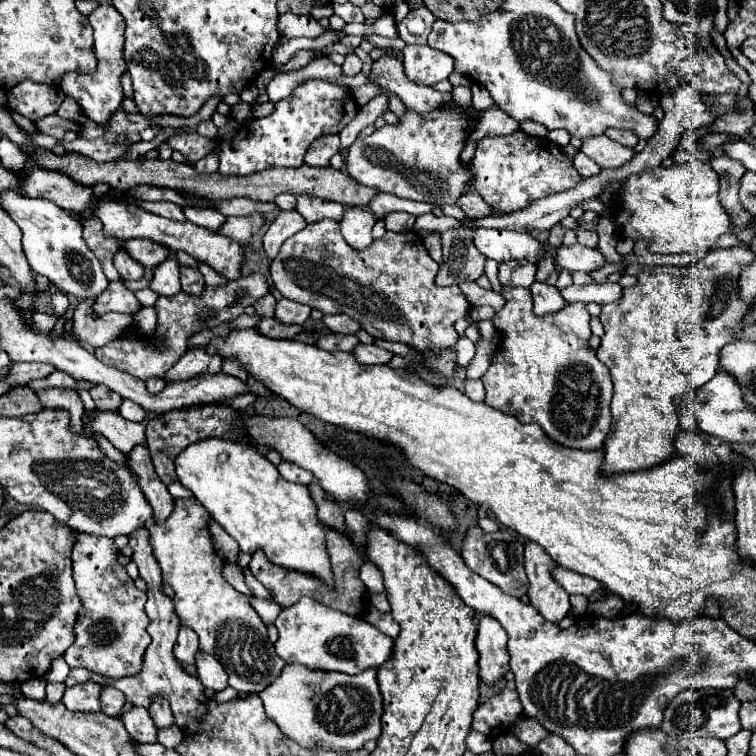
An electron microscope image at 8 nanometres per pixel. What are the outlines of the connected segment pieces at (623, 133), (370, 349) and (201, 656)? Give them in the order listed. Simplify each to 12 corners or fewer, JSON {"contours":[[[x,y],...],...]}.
{"contours":[[[607,130],[611,140],[633,146],[639,142],[633,132],[627,130]],[[371,344],[353,350],[361,364],[387,364],[395,354]],[[197,652],[197,678],[205,688],[227,688],[223,666]]]}

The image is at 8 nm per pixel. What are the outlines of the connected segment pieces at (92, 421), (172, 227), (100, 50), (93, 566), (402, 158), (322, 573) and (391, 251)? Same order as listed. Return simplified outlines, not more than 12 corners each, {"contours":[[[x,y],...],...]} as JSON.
{"contours":[[[85,410],[83,428],[105,436],[129,456],[133,446],[145,444],[143,422],[129,422],[119,412]],[[101,198],[105,234],[183,250],[227,280],[241,278],[241,246],[177,222]],[[113,4],[89,16],[97,68],[59,88],[105,124],[121,106],[125,20]],[[77,534],[83,600],[63,658],[107,678],[141,672],[147,594],[113,540]],[[457,102],[357,138],[347,174],[397,198],[453,206],[477,114]],[[257,448],[175,458],[241,552],[333,584],[309,488]],[[307,224],[271,262],[285,298],[349,314],[455,370],[471,306],[415,232],[357,252]]]}

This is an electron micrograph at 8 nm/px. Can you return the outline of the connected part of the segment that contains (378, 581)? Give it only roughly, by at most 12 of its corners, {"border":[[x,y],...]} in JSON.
{"border":[[369,560],[361,566],[361,580],[371,594],[383,590],[381,570]]}

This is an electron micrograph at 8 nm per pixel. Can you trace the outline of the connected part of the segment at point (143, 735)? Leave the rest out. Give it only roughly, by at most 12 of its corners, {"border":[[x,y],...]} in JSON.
{"border":[[131,708],[121,722],[135,742],[155,742],[147,708]]}

